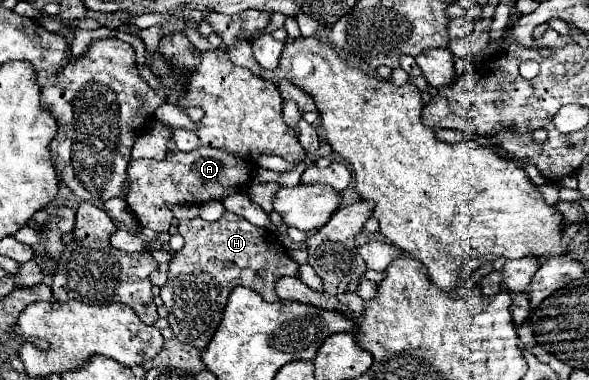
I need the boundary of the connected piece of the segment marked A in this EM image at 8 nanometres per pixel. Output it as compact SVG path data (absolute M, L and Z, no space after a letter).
M170 147L166 159L162 161L156 161L156 159L130 161L128 165L130 191L126 195L126 203L142 227L162 233L162 231L168 231L172 223L172 205L178 205L178 203L202 205L210 199L224 201L228 195L236 193L240 187L250 183L254 167L256 165L252 161L222 149L200 147L194 151L182 153Z

